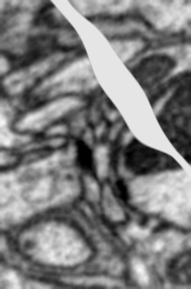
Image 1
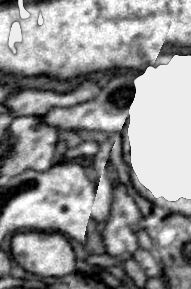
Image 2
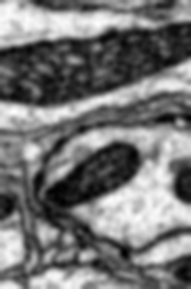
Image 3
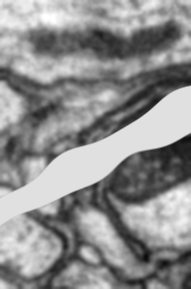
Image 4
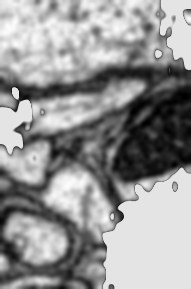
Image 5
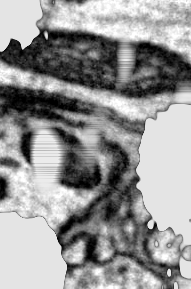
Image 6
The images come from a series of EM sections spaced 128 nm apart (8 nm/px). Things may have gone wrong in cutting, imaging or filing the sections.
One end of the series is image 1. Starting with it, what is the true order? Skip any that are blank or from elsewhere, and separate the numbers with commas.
1, 2, 5, 4, 6, 3

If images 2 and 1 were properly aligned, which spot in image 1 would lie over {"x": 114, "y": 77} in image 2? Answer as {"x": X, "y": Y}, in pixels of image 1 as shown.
{"x": 131, "y": 53}

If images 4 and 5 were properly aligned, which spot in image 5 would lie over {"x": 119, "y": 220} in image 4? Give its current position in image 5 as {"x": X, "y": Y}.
{"x": 112, "y": 201}

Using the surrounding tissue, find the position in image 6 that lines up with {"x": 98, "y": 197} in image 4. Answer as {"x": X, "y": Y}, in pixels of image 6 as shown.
{"x": 99, "y": 179}

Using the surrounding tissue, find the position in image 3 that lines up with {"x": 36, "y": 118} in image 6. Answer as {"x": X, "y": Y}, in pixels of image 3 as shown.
{"x": 154, "y": 118}

